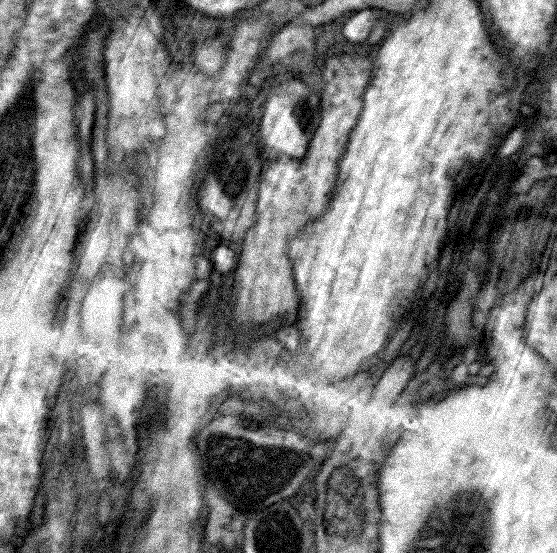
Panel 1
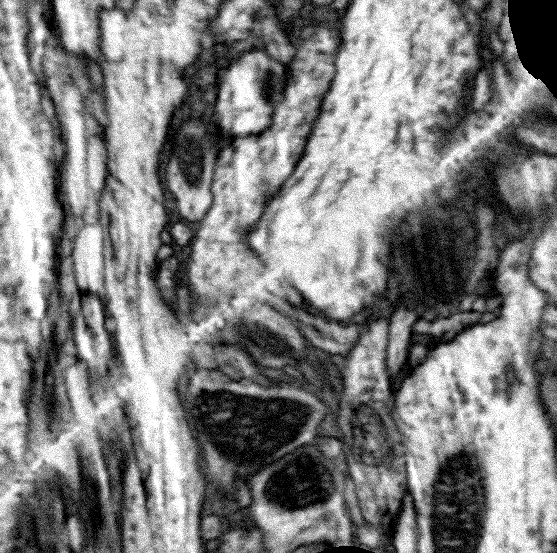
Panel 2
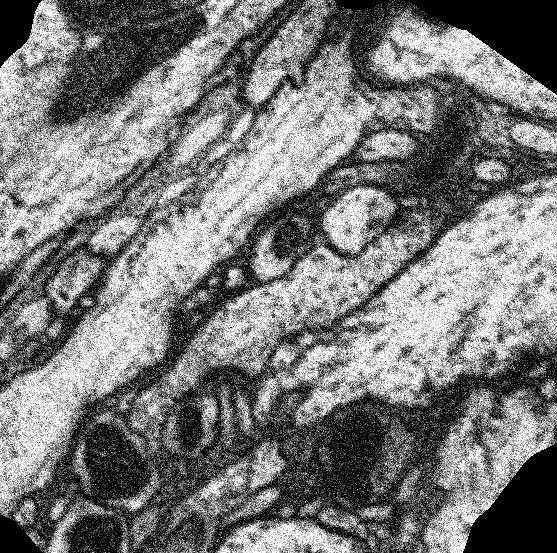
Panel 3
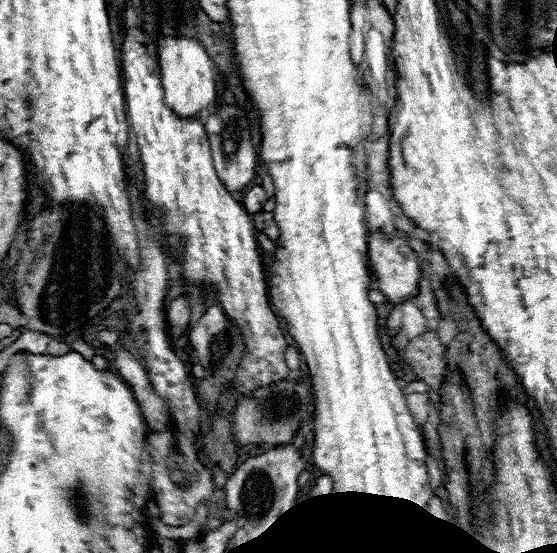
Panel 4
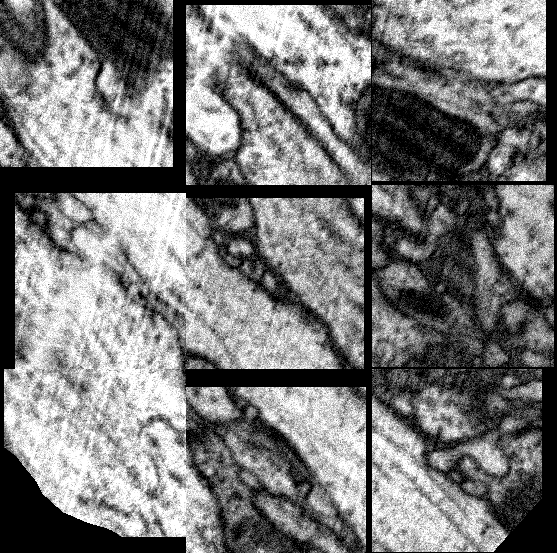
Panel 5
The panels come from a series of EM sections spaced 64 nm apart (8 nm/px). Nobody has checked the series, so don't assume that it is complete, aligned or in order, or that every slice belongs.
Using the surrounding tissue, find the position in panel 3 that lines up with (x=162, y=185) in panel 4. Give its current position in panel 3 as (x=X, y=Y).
(x=325, y=320)

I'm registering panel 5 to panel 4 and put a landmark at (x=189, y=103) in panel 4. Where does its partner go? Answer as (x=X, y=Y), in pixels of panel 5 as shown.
(x=225, y=135)

